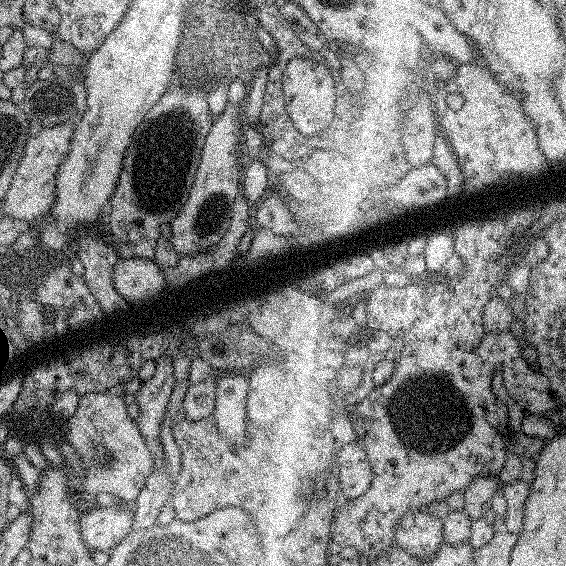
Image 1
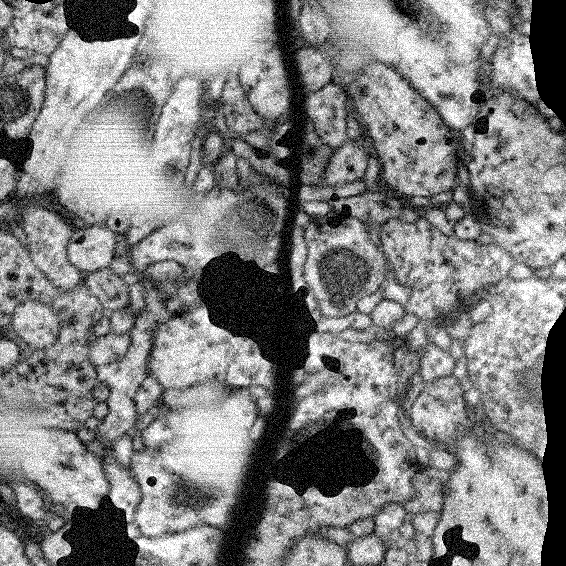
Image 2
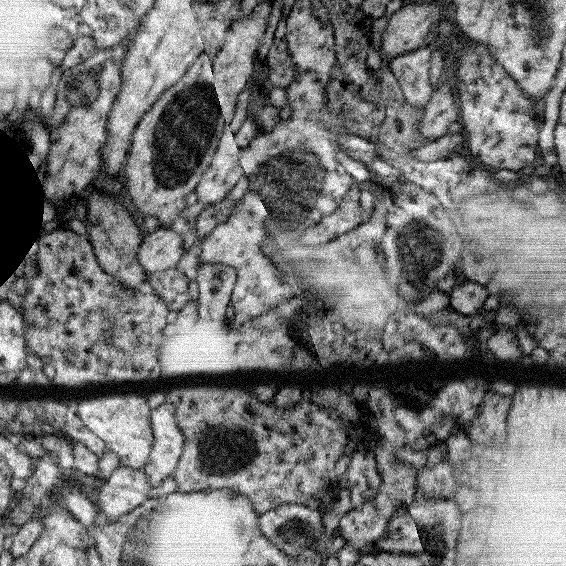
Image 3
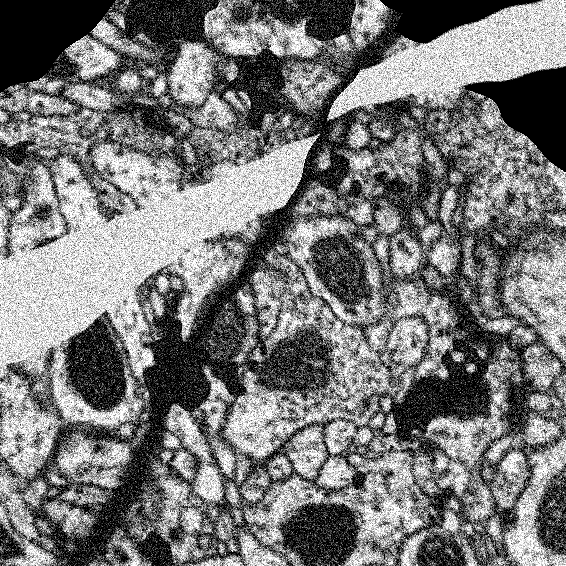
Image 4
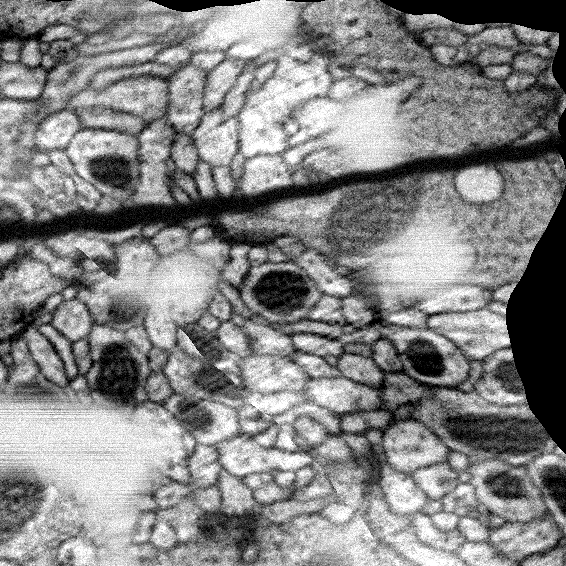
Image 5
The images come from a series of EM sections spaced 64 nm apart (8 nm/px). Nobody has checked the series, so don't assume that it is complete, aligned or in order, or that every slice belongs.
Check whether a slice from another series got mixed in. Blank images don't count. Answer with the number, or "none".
5

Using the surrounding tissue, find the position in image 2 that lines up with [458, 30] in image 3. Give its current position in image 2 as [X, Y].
[366, 62]

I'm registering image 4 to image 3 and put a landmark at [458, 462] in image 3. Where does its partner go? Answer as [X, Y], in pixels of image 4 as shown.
[544, 414]

